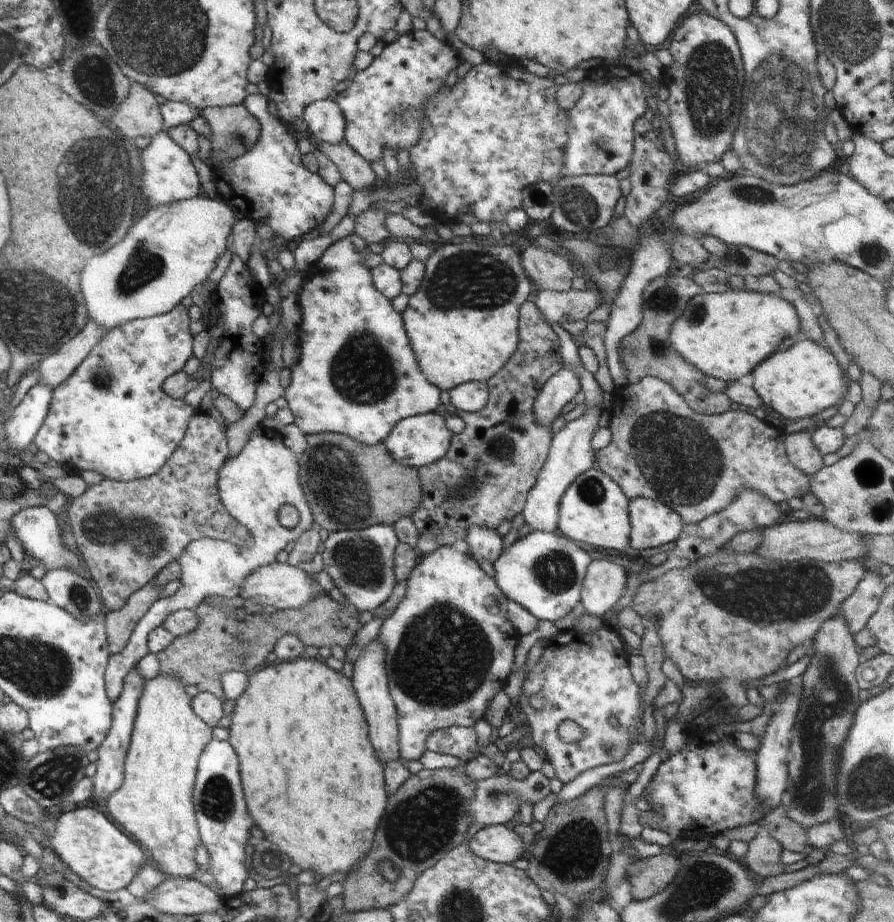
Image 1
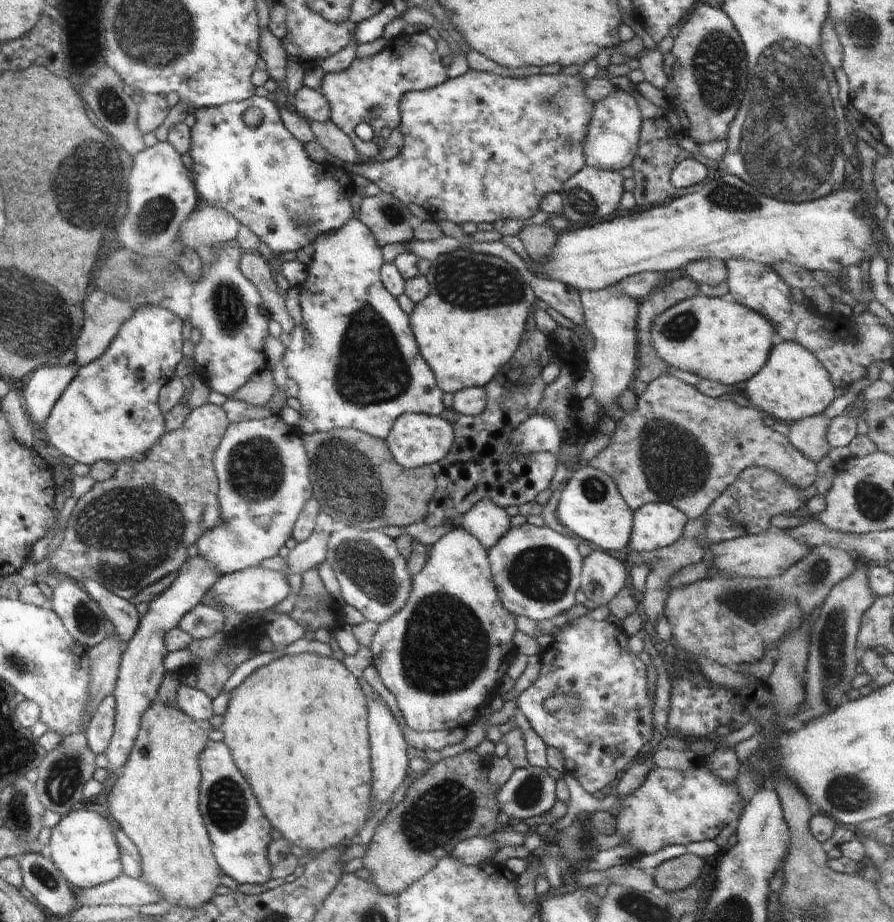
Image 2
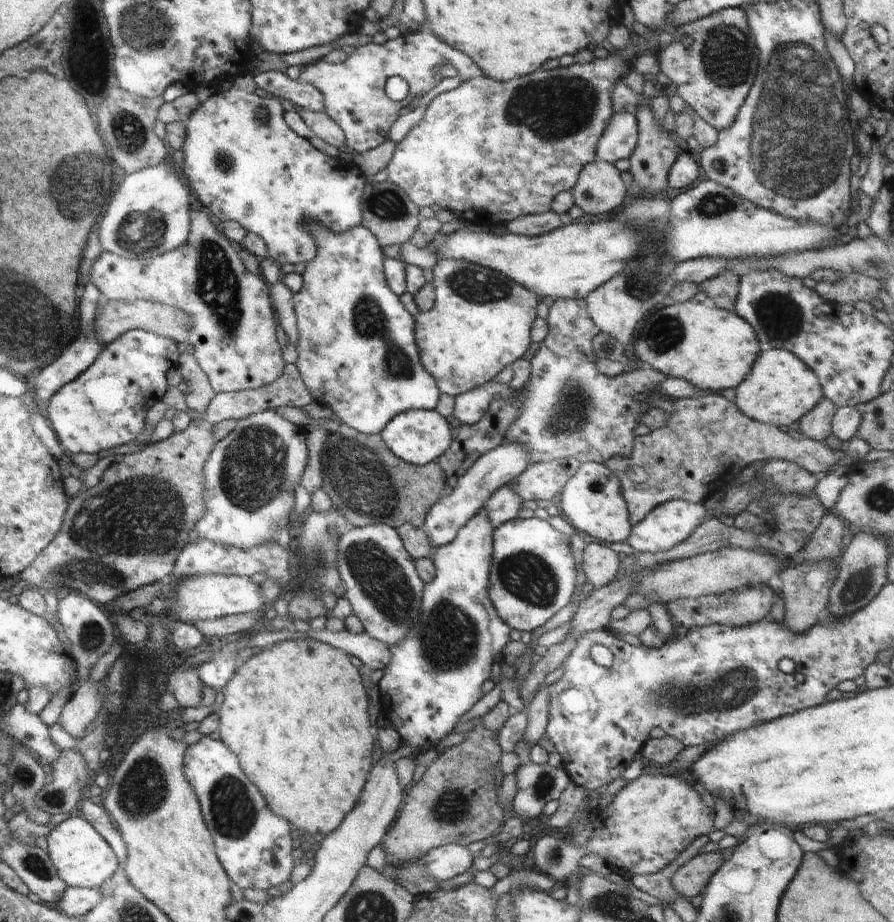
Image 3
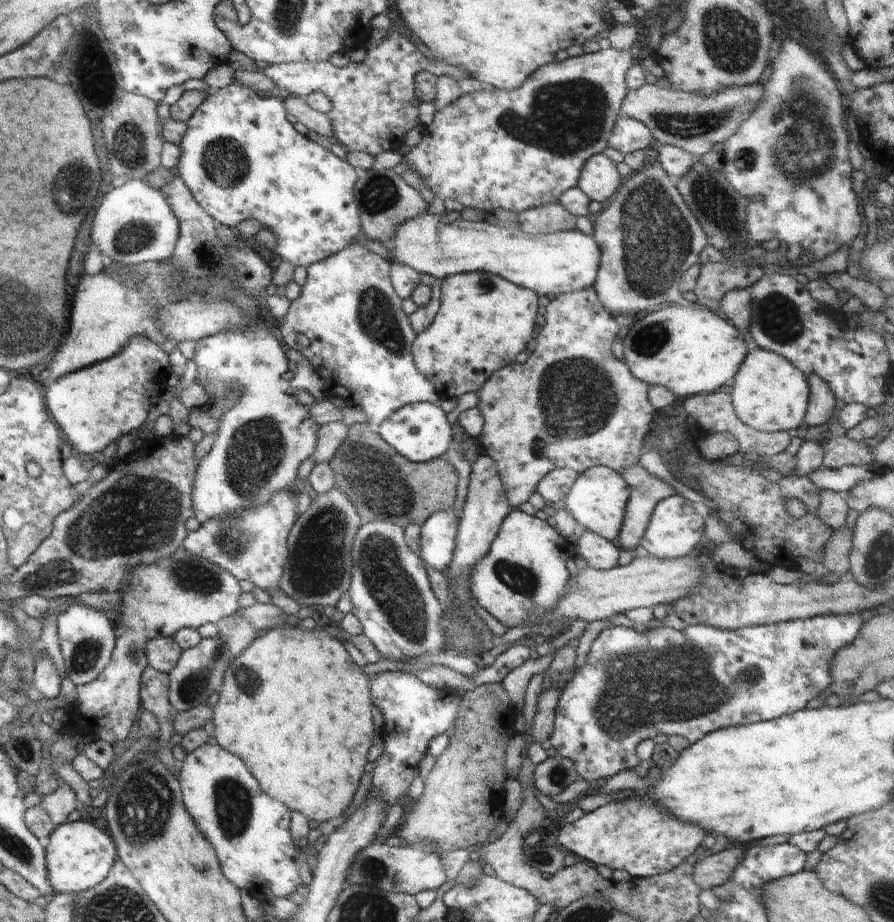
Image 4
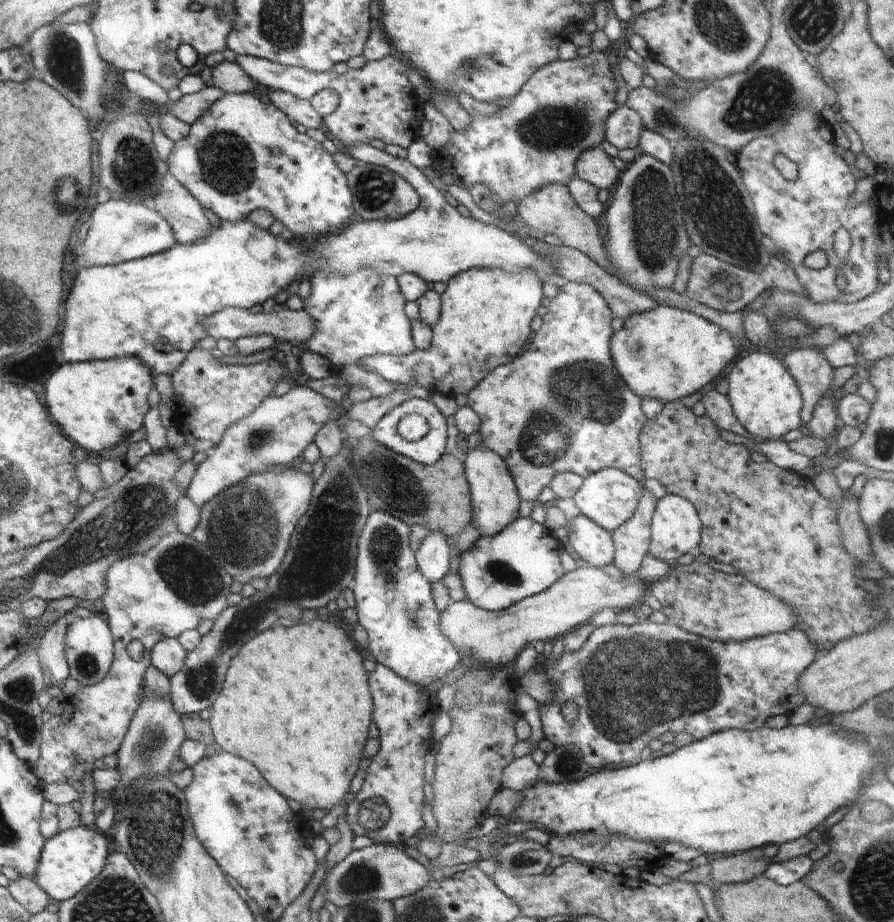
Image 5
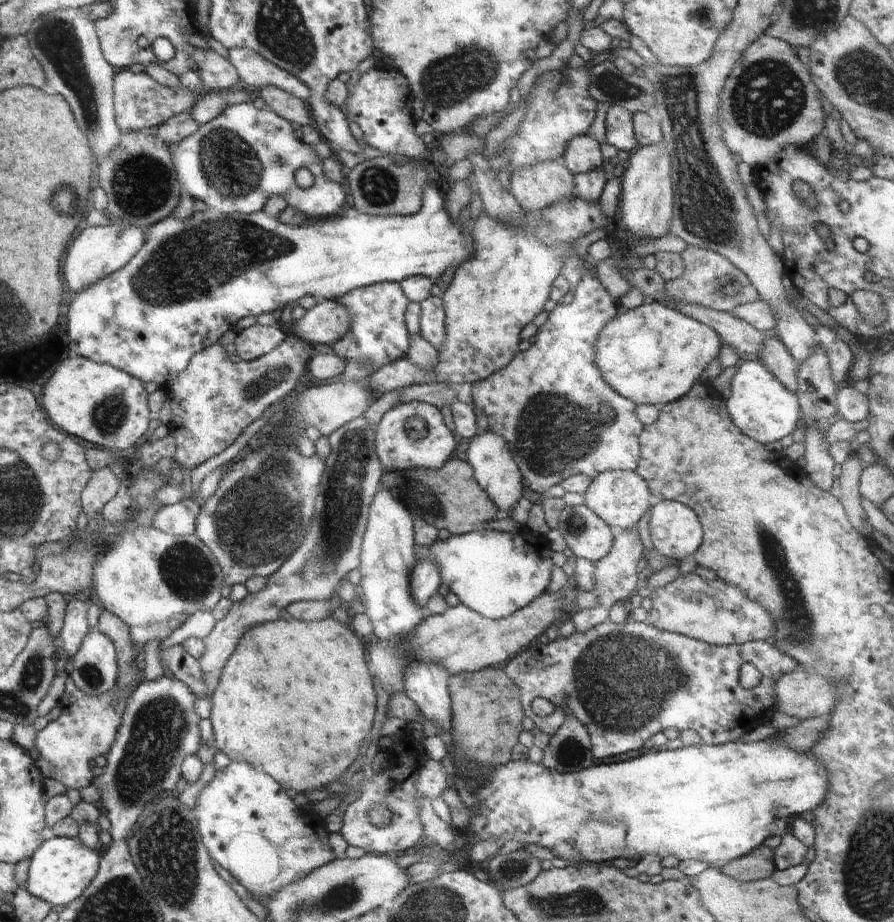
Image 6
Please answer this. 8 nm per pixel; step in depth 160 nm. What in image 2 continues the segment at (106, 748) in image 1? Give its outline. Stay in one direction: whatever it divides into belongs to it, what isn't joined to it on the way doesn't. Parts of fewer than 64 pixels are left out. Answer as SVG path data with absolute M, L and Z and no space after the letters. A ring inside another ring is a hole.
M200 553L188 558L186 564L175 576L175 581L154 600L149 602L148 611L141 615L139 627L134 636L126 643L121 654L117 681L113 692L115 698L115 727L110 739L106 756L110 778L114 778L128 758L134 746L143 714L157 701L158 688L167 668L165 658L169 650L164 644L166 632L178 627L180 619L201 604L202 598L219 581L221 572L217 566Z

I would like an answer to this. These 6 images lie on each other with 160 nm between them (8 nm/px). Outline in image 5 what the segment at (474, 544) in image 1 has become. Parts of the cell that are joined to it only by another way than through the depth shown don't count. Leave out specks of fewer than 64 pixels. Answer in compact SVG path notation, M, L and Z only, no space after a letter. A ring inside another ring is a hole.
M559 282L560 293L551 300L547 312L542 317L542 325L534 338L528 341L529 346L524 354L516 357L512 362L500 365L491 370L470 392L468 392L467 405L481 416L480 432L482 434L481 444L487 446L491 451L497 452L506 463L508 470L514 479L519 497L521 500L536 500L536 497L550 484L552 478L560 473L574 473L582 478L600 469L620 469L644 483L644 476L641 465L641 448L639 436L643 424L647 421L641 409L641 398L634 394L624 382L624 379L617 373L610 356L610 339L613 331L610 322L614 318L613 312L609 309L607 302L601 294L594 290L593 286L586 283Z

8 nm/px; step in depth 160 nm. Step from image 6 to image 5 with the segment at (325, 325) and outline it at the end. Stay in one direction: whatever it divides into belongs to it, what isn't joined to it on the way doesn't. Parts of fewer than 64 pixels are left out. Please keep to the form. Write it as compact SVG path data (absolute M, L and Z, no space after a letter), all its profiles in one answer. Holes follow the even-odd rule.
M286 306L277 307L270 313L252 314L249 309L230 308L209 317L205 321L208 335L218 339L236 340L240 337L256 336L259 334L272 335L277 343L282 341L298 344L307 341L315 332L316 321L304 310L293 311Z

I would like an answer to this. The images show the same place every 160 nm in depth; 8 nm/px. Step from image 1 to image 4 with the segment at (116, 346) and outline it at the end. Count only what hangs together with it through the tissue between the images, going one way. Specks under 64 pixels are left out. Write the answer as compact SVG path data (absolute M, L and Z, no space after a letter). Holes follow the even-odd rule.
M135 337L124 350L106 361L100 361L73 373L66 373L56 380L46 381L48 410L51 410L52 418L55 418L68 434L68 445L75 447L82 454L92 454L104 450L118 436L140 428L146 422L150 408L160 402L160 393L164 388L169 388L166 384L170 375L168 357L155 342L150 342L144 337Z

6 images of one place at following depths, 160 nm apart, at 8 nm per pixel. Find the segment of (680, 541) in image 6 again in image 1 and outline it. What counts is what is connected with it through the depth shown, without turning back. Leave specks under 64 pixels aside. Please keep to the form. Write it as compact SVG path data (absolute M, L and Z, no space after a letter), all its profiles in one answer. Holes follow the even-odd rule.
M636 497L629 500L629 546L646 550L674 542L682 534L681 516L660 502Z

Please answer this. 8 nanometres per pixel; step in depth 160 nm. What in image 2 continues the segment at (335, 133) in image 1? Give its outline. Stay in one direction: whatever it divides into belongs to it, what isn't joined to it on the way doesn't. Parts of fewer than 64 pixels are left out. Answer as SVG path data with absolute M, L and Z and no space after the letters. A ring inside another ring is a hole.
M307 86L296 91L291 107L306 120L321 123L329 119L331 111L329 102L321 91Z

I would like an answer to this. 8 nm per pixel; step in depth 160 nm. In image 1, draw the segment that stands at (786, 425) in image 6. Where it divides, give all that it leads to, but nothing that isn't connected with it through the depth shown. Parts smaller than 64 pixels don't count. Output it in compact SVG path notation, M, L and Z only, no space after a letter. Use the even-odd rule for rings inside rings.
M804 339L786 350L771 354L755 366L751 375L752 388L760 396L762 404L790 420L816 416L844 400L843 396L848 392L848 384L836 358L822 346L808 340L804 342Z

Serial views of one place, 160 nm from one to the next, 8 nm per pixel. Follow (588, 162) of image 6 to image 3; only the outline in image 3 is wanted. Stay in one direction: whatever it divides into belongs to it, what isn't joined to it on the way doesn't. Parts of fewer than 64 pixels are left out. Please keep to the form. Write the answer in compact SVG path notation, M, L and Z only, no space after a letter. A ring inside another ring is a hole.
M592 161L580 171L571 193L586 214L610 214L627 201L627 187L620 171L606 161Z

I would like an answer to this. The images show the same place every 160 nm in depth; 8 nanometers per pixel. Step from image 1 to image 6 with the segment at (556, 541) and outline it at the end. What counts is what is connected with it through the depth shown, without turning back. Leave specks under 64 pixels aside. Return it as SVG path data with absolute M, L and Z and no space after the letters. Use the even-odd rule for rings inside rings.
M479 527L475 531L464 535L452 535L446 540L436 540L430 546L415 546L416 561L432 560L436 568L440 570L442 583L446 584L458 596L463 606L478 612L488 619L500 619L514 614L516 610L528 606L534 598L538 598L548 590L551 582L551 574L554 564L550 557L550 544L546 535L537 535L527 528L519 529L518 532L498 532L497 530Z

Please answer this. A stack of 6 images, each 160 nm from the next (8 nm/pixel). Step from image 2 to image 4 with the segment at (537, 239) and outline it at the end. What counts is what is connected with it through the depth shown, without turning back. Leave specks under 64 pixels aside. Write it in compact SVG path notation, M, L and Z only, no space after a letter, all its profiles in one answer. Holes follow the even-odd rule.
M558 201L532 207L519 214L520 228L528 235L576 230L576 216Z

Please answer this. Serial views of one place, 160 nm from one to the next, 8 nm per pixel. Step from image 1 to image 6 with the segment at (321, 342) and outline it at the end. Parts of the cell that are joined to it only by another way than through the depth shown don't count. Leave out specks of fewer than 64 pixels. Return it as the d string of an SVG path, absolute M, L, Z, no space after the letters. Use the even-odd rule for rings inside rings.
M396 282L370 284L366 288L354 288L344 296L336 298L350 314L350 331L338 342L331 345L338 357L345 362L361 359L378 370L396 360L404 360L409 348L410 332L405 324L405 311L409 301Z

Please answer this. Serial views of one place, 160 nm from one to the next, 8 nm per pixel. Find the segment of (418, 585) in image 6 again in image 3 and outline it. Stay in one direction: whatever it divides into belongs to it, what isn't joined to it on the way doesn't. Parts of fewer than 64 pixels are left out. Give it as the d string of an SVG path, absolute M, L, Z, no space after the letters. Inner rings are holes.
M516 443L500 444L495 449L481 454L470 468L458 479L453 490L436 504L433 504L425 516L427 537L435 548L450 544L459 530L470 520L501 486L514 481L530 464L529 453L522 445Z

